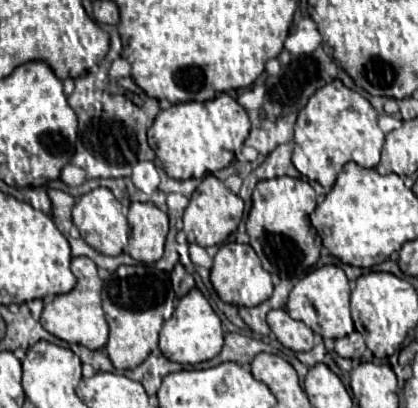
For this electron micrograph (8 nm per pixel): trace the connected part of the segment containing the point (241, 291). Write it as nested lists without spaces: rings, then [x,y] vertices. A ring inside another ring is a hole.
[[[225,243],[215,253],[215,263],[211,267],[211,283],[217,291],[217,295],[231,305],[259,305],[261,301],[267,301],[273,293],[271,275],[261,267],[261,261],[251,245],[241,243]]]

